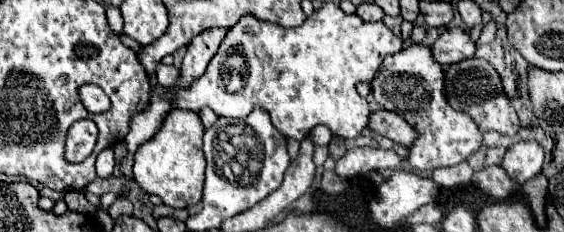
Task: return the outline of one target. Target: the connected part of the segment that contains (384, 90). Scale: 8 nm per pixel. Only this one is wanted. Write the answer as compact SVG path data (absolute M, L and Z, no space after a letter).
M414 44L398 54L386 56L376 72L376 78L372 80L372 94L384 110L396 112L404 120L412 122L412 126L418 126L420 138L416 140L416 146L410 146L408 156L410 166L416 170L436 170L442 166L460 164L482 146L482 134L472 118L452 110L446 104L444 70L432 58L428 46Z

